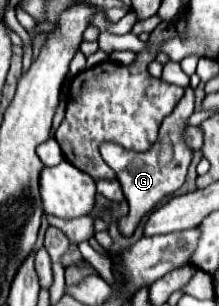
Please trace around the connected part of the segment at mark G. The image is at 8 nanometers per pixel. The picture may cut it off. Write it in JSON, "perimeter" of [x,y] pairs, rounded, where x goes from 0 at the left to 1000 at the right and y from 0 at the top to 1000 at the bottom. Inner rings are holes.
{"perimeter":[[[854,281],[845,288],[845,314],[817,327],[799,359],[744,392],[717,464],[653,503],[626,503],[626,497],[598,497],[598,490],[562,490],[553,477],[498,471],[498,464],[461,477],[461,510],[498,536],[498,549],[525,562],[525,575],[534,575],[553,614],[562,614],[562,634],[571,634],[571,647],[589,660],[589,699],[543,719],[553,765],[598,771],[616,739],[635,732],[644,706],[662,706],[735,647],[790,634],[845,595],[854,549],[863,549],[863,529],[872,529],[872,490],[836,471],[826,431],[854,418],[854,386],[881,373],[881,353],[890,353],[881,333],[890,333],[881,294]],[[744,497],[781,497],[781,510],[772,510],[781,523],[763,536],[726,536],[726,510]]]}

